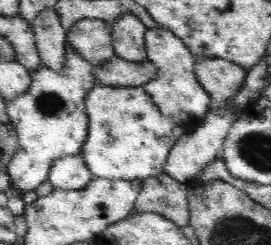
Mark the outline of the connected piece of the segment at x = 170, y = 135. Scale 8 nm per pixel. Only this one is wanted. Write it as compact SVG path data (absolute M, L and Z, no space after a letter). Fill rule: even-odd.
M162 27L147 28L144 33L144 48L147 57L158 65L160 72L152 82L139 87L122 87L96 81L84 97L88 117L88 130L79 155L92 178L108 180L148 179L165 172L170 150L177 140L198 121L202 120L211 96L199 83L195 73L196 58L185 47L182 40Z

